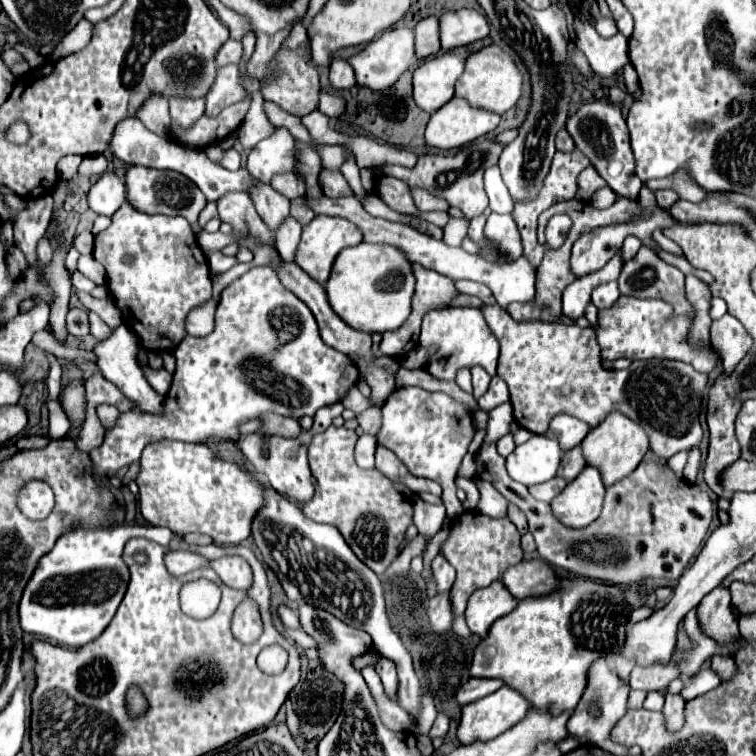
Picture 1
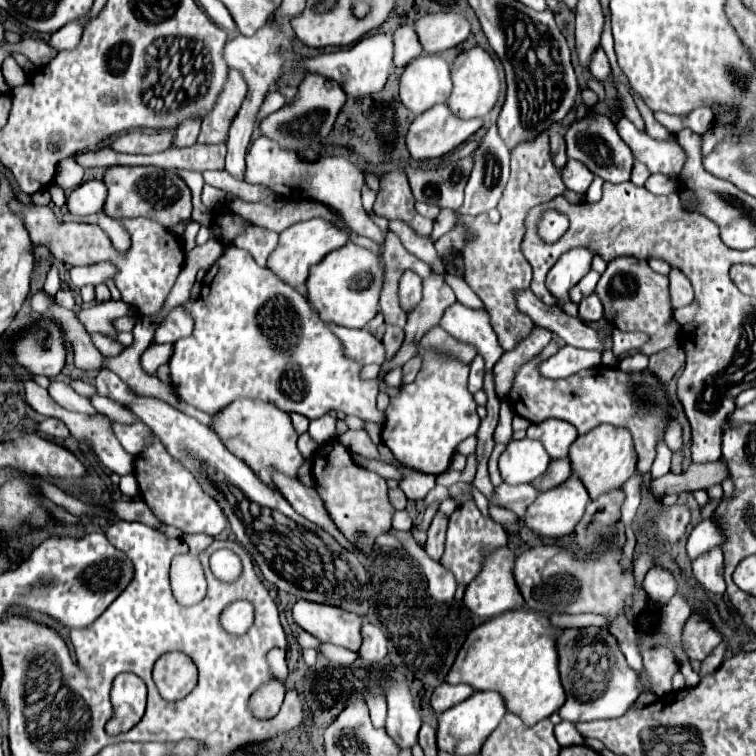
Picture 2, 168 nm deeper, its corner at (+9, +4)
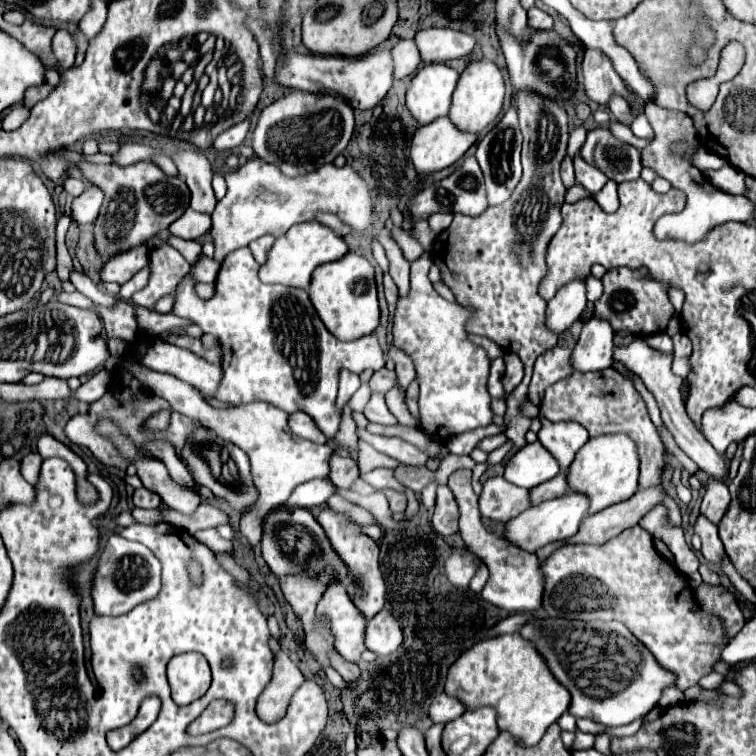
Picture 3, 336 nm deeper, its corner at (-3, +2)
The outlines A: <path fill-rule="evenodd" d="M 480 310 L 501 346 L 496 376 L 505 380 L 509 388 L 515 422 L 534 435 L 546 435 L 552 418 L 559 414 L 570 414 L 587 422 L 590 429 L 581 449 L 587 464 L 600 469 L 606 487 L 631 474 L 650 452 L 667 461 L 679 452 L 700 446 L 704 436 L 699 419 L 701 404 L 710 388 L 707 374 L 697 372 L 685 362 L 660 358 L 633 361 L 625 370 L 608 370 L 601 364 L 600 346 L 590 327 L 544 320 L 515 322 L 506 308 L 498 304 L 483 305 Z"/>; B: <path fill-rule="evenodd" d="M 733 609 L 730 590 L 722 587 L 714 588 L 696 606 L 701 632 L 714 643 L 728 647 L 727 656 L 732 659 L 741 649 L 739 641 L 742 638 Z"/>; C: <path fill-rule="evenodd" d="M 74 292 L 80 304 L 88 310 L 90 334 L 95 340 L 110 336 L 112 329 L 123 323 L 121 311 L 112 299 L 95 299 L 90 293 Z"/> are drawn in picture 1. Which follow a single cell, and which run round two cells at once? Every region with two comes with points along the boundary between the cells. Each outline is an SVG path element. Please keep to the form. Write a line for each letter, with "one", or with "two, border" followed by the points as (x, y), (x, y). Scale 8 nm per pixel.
A: two, border (590, 427), (596, 425), (611, 411), (619, 411), (643, 428), (650, 451)
B: one
C: two, border (88, 311), (94, 311), (111, 329)

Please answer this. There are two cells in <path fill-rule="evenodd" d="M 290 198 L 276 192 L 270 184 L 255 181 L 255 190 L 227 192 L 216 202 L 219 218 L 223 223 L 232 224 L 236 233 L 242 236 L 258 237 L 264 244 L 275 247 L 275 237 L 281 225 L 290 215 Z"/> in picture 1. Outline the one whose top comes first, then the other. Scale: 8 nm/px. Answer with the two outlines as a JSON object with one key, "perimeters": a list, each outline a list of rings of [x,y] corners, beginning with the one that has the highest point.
{"perimeters":[[[[255,181],[255,190],[249,191],[251,199],[255,204],[257,214],[266,224],[270,235],[276,237],[281,225],[290,215],[290,198],[276,192],[270,184]]],[[[247,191],[227,192],[218,198],[216,206],[221,221],[232,224],[236,233],[244,237],[258,237],[264,244],[275,247],[275,237],[266,229]]]]}

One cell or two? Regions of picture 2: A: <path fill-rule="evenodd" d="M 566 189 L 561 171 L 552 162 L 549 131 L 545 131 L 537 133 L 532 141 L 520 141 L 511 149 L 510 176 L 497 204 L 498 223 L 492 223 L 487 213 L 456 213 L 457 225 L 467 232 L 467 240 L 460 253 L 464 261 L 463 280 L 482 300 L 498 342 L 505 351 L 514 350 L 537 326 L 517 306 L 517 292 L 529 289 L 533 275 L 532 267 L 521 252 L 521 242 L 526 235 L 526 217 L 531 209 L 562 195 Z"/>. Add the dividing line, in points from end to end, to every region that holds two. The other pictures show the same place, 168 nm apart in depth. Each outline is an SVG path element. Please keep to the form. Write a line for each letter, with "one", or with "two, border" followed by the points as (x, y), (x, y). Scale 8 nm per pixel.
A: one

